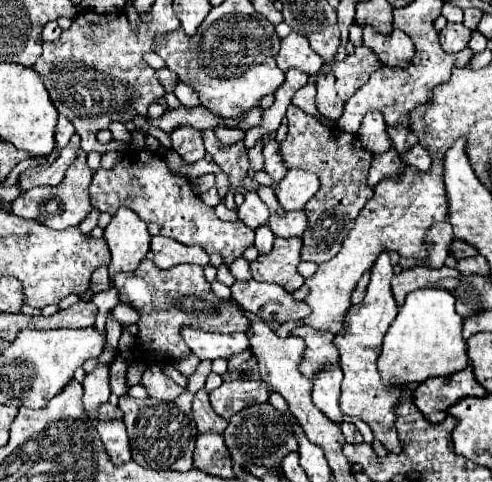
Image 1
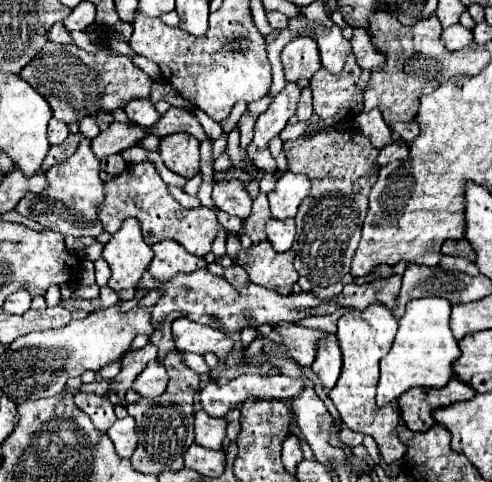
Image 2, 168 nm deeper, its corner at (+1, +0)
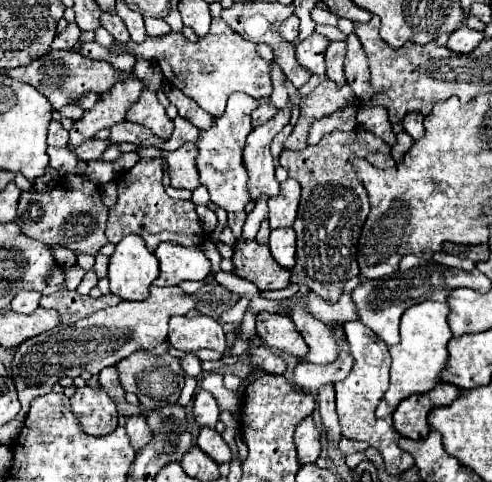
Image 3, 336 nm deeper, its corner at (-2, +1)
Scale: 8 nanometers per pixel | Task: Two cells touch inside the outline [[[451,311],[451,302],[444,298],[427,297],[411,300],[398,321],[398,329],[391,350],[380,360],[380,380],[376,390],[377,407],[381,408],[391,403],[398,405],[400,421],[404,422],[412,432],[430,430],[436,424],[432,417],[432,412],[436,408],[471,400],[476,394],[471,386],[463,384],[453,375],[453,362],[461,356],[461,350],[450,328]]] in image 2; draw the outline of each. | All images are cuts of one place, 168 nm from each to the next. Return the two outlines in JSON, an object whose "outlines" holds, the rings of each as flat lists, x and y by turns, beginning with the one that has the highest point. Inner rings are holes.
{"outlines":[[[437,297,418,298,406,305,391,350,380,360,378,408,395,403,409,389,443,388,454,378,453,362,461,356,461,350,450,328,451,311,451,302]],[[457,377,452,378,443,388,418,387,409,389,395,402,400,411,400,421,404,422,412,432,427,432,434,426,432,412,436,408,445,407,454,402,473,399,476,392,460,382]]]}

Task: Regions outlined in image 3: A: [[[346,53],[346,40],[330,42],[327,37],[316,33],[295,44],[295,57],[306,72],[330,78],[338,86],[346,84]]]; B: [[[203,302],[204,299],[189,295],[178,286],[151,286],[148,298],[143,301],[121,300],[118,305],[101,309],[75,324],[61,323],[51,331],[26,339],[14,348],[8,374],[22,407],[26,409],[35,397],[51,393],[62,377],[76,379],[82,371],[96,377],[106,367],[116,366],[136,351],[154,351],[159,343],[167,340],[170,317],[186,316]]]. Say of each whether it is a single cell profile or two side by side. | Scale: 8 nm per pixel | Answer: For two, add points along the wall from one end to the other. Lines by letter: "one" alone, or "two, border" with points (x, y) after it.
A: two, border (331, 42), (325, 48), (324, 76)
B: one

